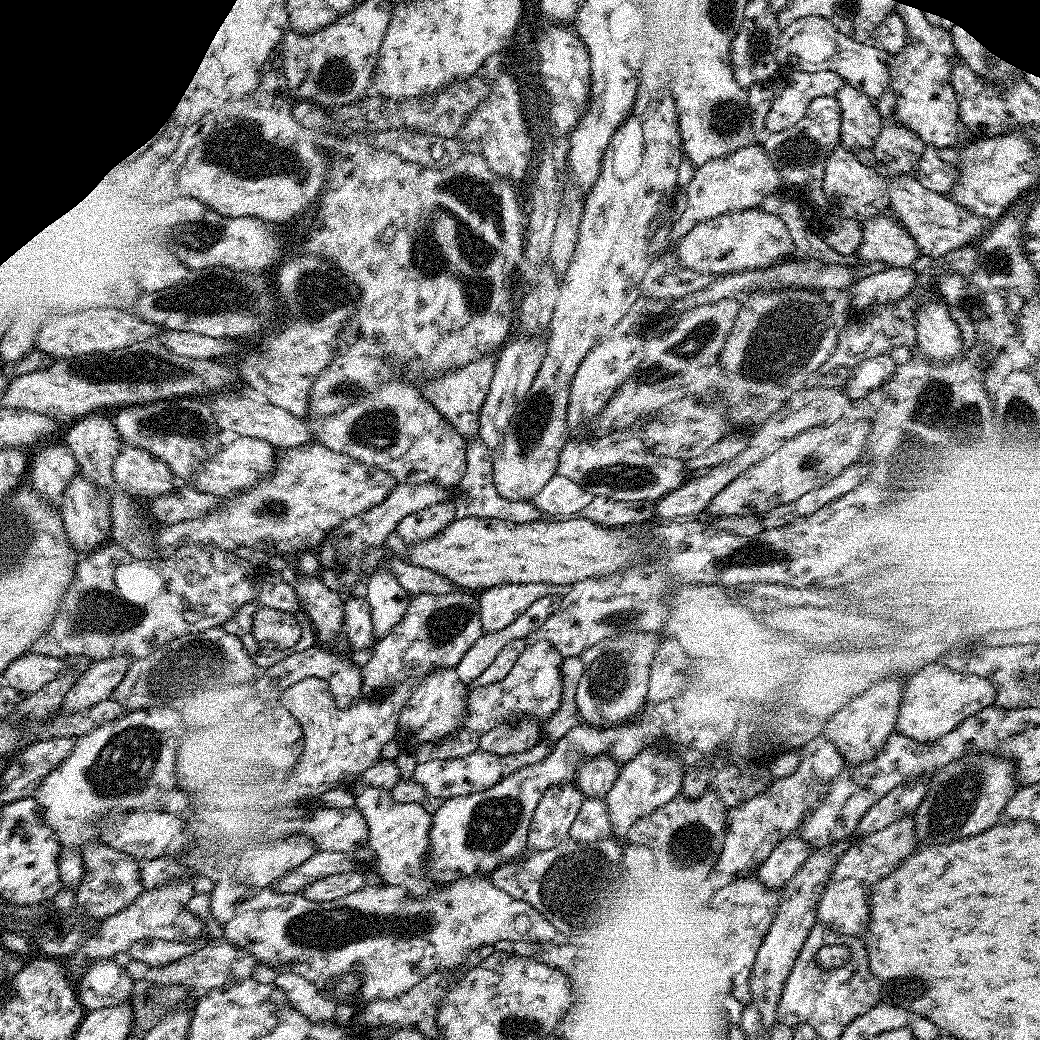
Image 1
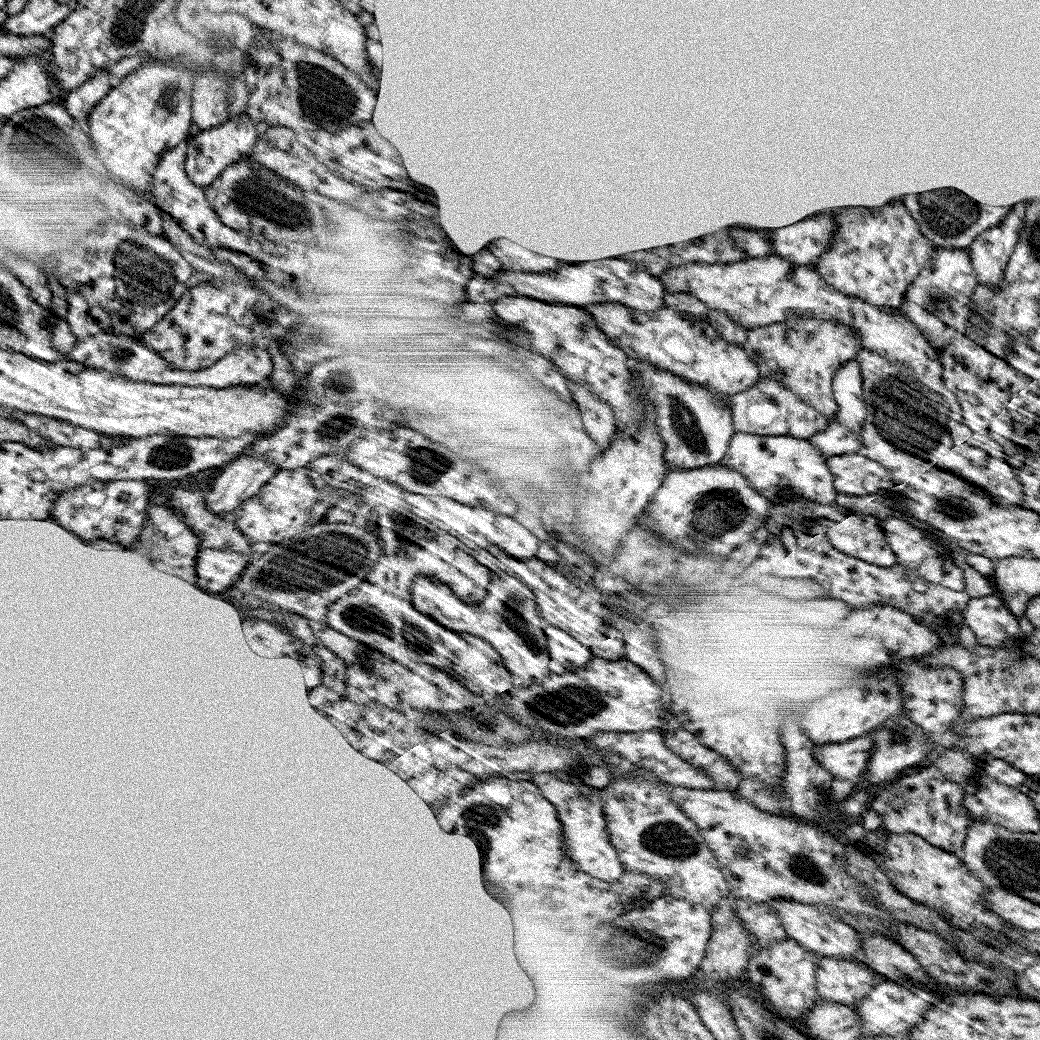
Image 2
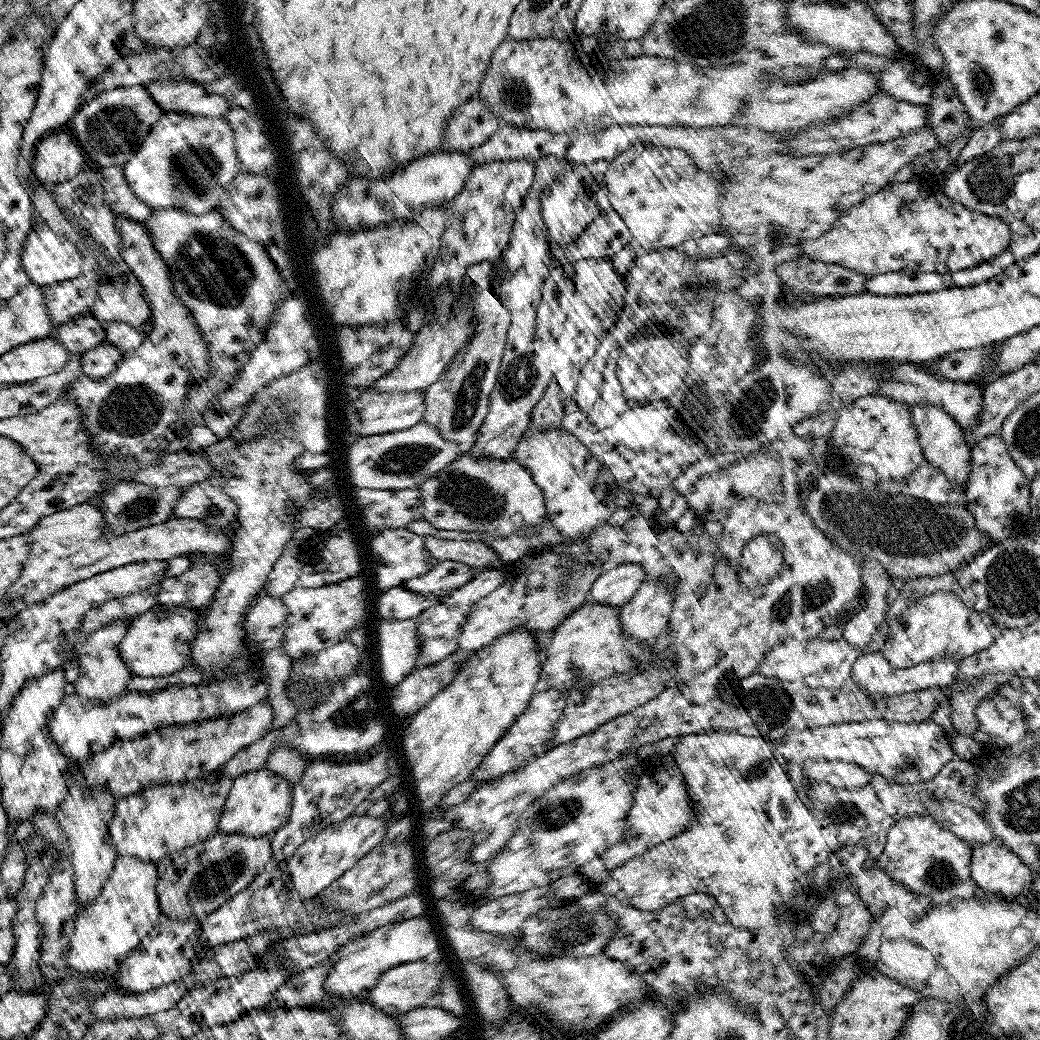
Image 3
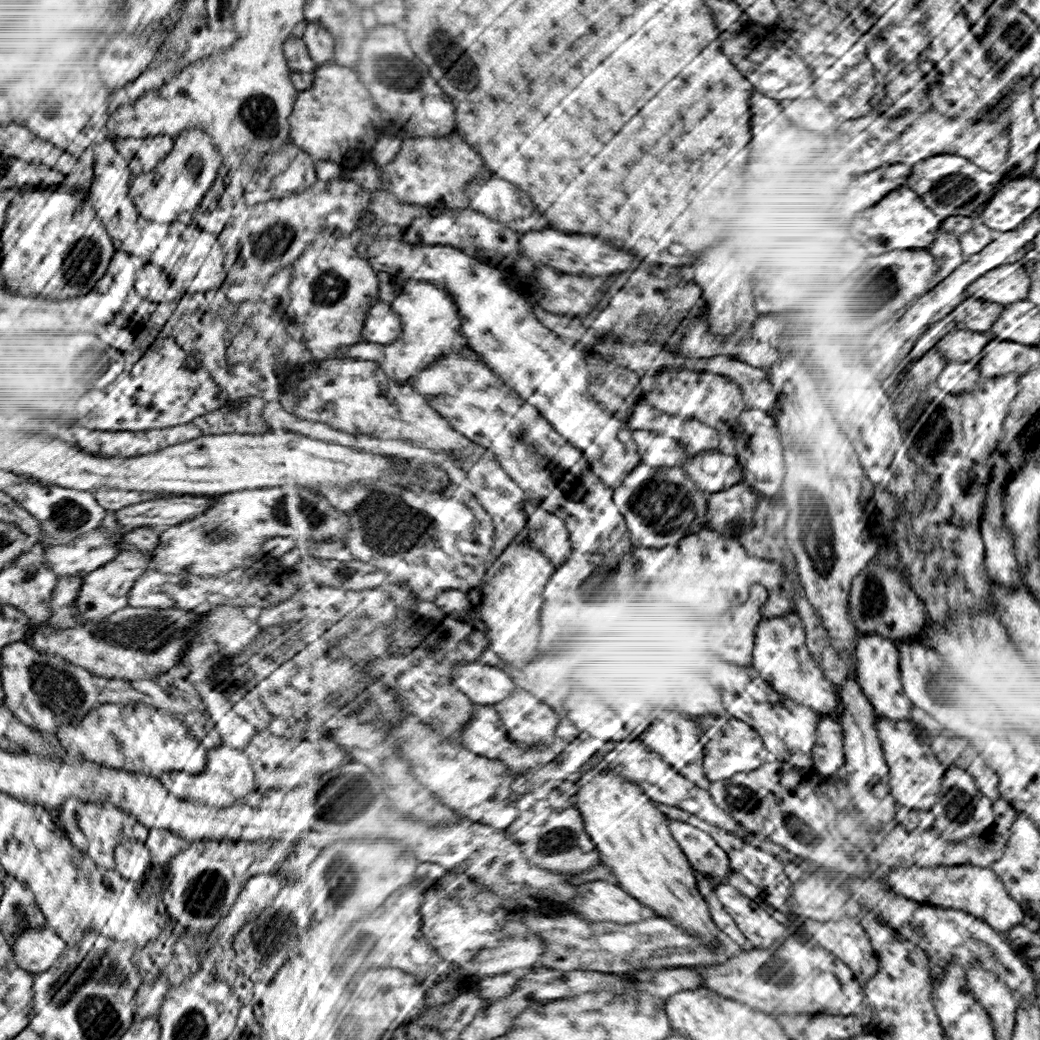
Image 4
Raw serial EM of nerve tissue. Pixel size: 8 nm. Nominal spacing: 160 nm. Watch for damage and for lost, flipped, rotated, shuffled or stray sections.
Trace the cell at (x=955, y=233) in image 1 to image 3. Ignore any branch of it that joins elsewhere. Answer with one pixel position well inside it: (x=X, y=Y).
(x=999, y=496)

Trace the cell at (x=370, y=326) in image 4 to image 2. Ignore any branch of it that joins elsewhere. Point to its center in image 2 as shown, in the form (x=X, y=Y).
(x=602, y=279)

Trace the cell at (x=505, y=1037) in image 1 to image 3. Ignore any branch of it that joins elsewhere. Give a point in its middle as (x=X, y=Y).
(x=71, y=469)

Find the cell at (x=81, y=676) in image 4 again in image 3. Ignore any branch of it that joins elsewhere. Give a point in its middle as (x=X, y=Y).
(x=1017, y=582)

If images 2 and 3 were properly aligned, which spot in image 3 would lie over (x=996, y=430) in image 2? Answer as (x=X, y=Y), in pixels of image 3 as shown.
(x=219, y=436)

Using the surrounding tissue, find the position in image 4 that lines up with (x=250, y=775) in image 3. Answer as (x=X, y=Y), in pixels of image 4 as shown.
(x=838, y=873)

